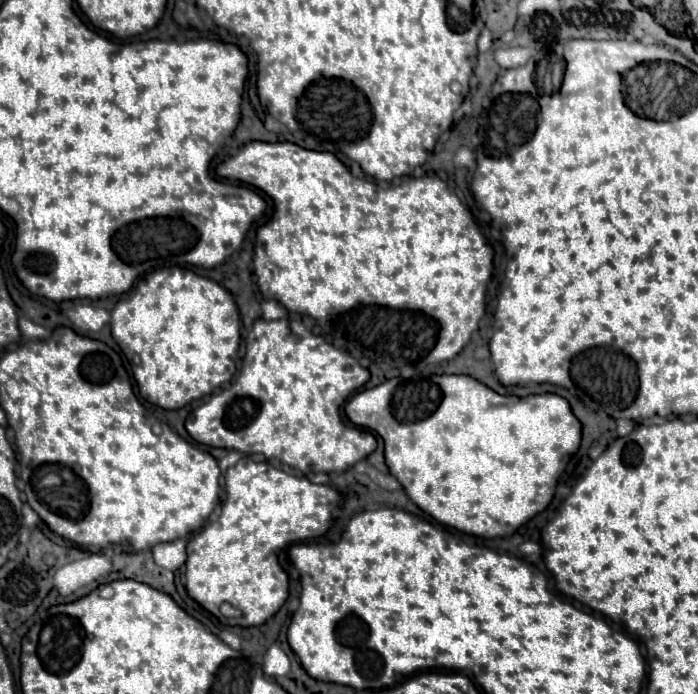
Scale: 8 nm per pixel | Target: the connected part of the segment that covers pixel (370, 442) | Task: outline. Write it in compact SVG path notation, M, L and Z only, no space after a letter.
M258 319L252 327L252 331L248 333L246 337L246 353L244 353L244 359L242 359L242 369L240 369L240 375L238 379L228 387L228 389L222 389L220 393L214 393L210 397L210 401L206 401L204 405L200 405L194 413L188 415L184 427L186 431L190 433L190 437L202 445L208 445L208 447L220 447L220 449L234 449L234 451L240 451L240 453L246 453L246 455L264 455L266 459L278 459L280 463L296 469L296 471L302 471L302 473L308 473L308 465L310 465L310 473L332 473L332 471L346 471L350 469L354 463L366 459L374 449L376 449L376 437L366 431L366 429L358 429L354 425L348 425L342 421L340 417L340 405L346 403L346 399L350 397L352 391L360 389L366 381L368 381L370 373L368 369L360 367L356 363L356 359L352 359L348 353L328 345L322 337L316 337L312 335L304 325L302 321L294 321L294 327L288 319L280 319L280 321L264 321L264 319Z

